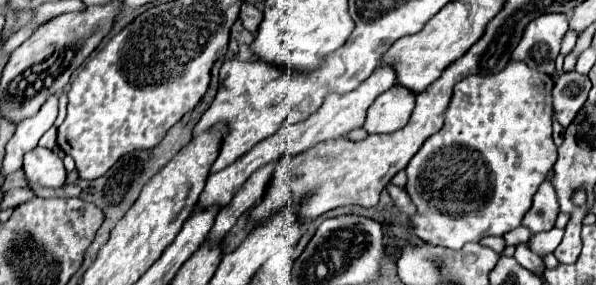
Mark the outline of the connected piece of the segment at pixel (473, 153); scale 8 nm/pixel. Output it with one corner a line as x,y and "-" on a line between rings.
510,60
508,66
502,72
498,72
498,74
466,76
464,80
460,80
454,86
454,96
452,96
452,102
450,102
450,106
446,110
448,116
446,116
446,122
444,122
442,130
436,132
434,136
430,136
422,144
422,148
414,154
410,164
406,166
406,176
408,176
406,192
410,194
412,204
416,206
416,214
410,216
410,228
414,230
414,234
422,242
434,244
434,246
452,248
452,250
460,250
466,242
480,242
484,236
504,236
506,232
510,232
516,226
520,226
522,216
530,210
532,196
536,194
538,186
544,182
546,174
550,172
550,168
556,162
556,146
552,142
552,88
554,88
554,82
552,82
550,76
534,72
532,68
526,66
526,62
514,62
514,60

